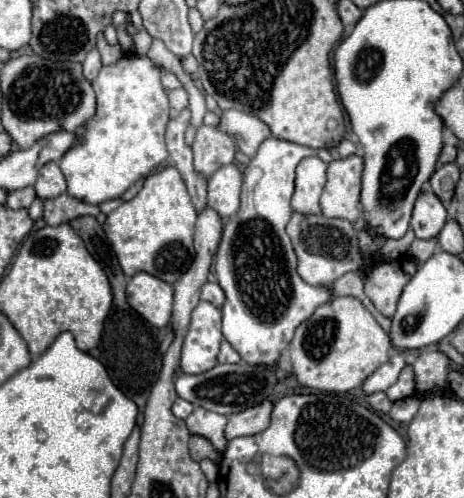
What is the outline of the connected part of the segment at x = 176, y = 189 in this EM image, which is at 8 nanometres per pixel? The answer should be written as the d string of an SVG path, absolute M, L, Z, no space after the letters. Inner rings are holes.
M164 166L144 180L142 190L130 202L112 210L102 228L126 276L148 272L174 284L194 260L192 236L196 218L198 214L190 202L182 176L174 166Z

